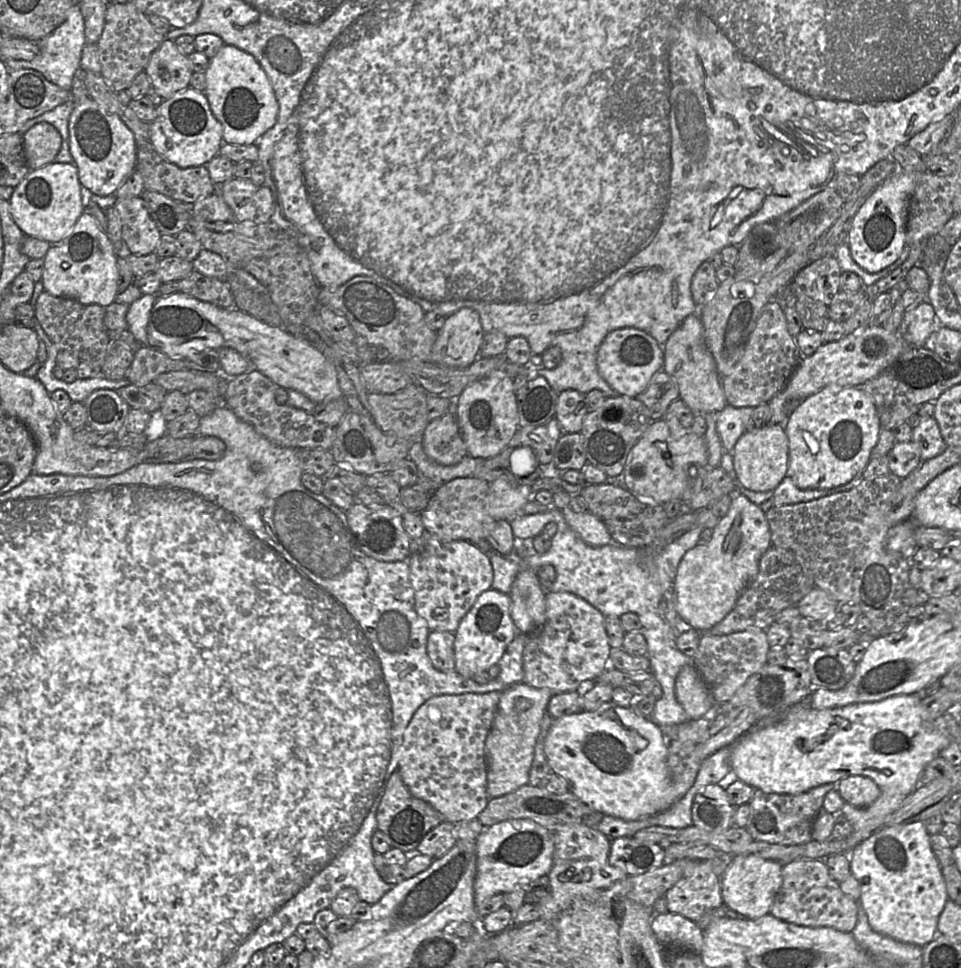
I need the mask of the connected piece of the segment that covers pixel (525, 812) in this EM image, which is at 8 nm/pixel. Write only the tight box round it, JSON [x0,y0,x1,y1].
[478,784,604,831]

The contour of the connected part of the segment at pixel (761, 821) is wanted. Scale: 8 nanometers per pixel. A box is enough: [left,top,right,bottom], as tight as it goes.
[746,788,818,845]

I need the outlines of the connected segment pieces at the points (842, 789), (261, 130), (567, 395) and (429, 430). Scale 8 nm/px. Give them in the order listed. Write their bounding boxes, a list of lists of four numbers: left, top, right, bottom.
[[837,775,880,807],[204,44,278,145],[554,390,587,433],[421,412,468,466]]

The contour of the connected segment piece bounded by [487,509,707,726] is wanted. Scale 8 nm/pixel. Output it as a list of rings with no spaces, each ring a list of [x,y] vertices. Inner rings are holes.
[[[549,509],[546,512],[518,516],[510,521],[513,536],[517,540],[533,539],[541,534],[546,524],[554,522],[557,524],[557,532],[551,539],[551,547],[544,554],[512,552],[507,556],[502,556],[494,551],[490,551],[487,555],[490,559],[493,569],[493,582],[491,588],[504,594],[509,594],[512,584],[519,572],[530,569],[535,573],[543,565],[551,565],[556,572],[556,578],[551,586],[550,592],[568,592],[576,595],[590,605],[596,608],[605,617],[618,617],[623,614],[633,612],[638,615],[641,622],[640,633],[642,633],[647,642],[647,654],[650,661],[650,670],[655,679],[661,685],[663,693],[661,698],[656,701],[654,710],[650,715],[650,719],[658,726],[677,725],[690,720],[684,708],[678,702],[675,692],[676,677],[683,666],[694,665],[693,658],[683,654],[676,645],[677,632],[675,632],[661,617],[659,605],[664,594],[673,589],[674,580],[677,574],[678,566],[687,551],[695,547],[699,543],[699,537],[704,530],[702,526],[697,526],[678,537],[676,540],[668,544],[659,554],[652,555],[646,552],[646,549],[629,548],[611,542],[601,547],[590,546],[585,543],[566,523],[561,510]]]

